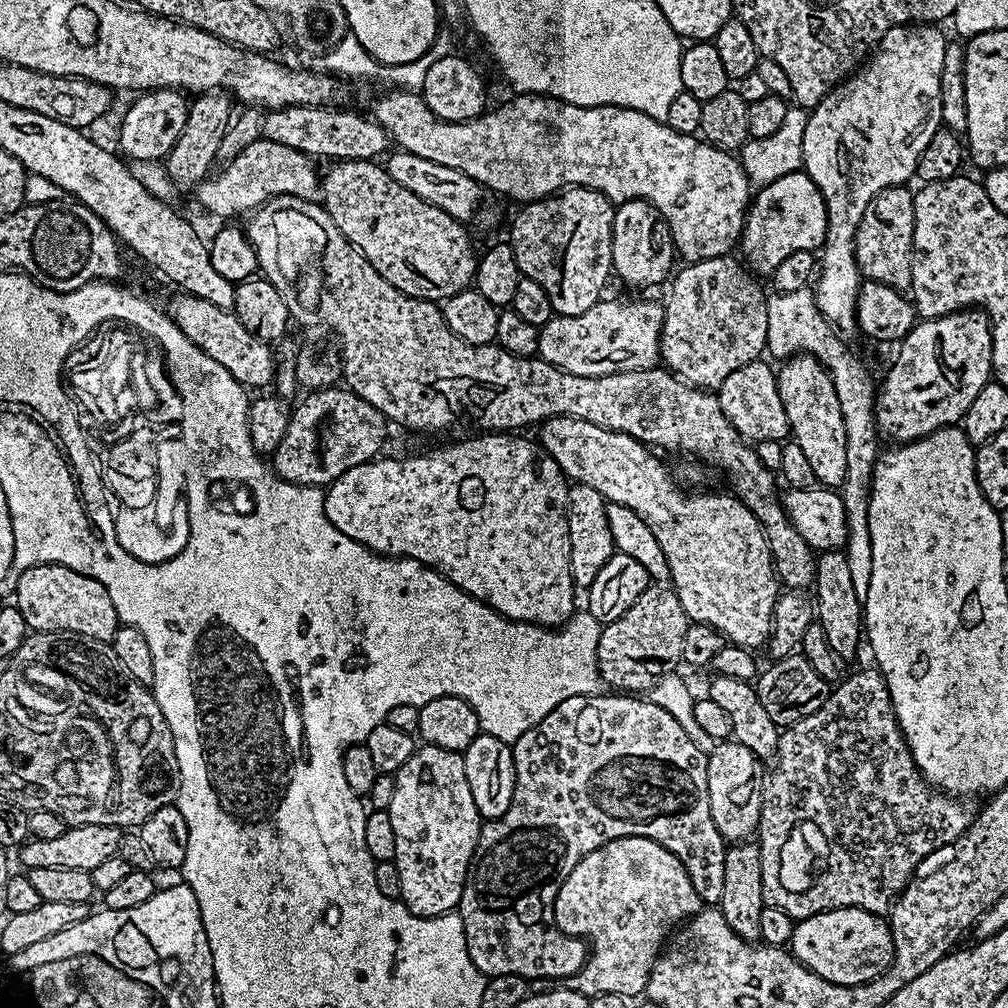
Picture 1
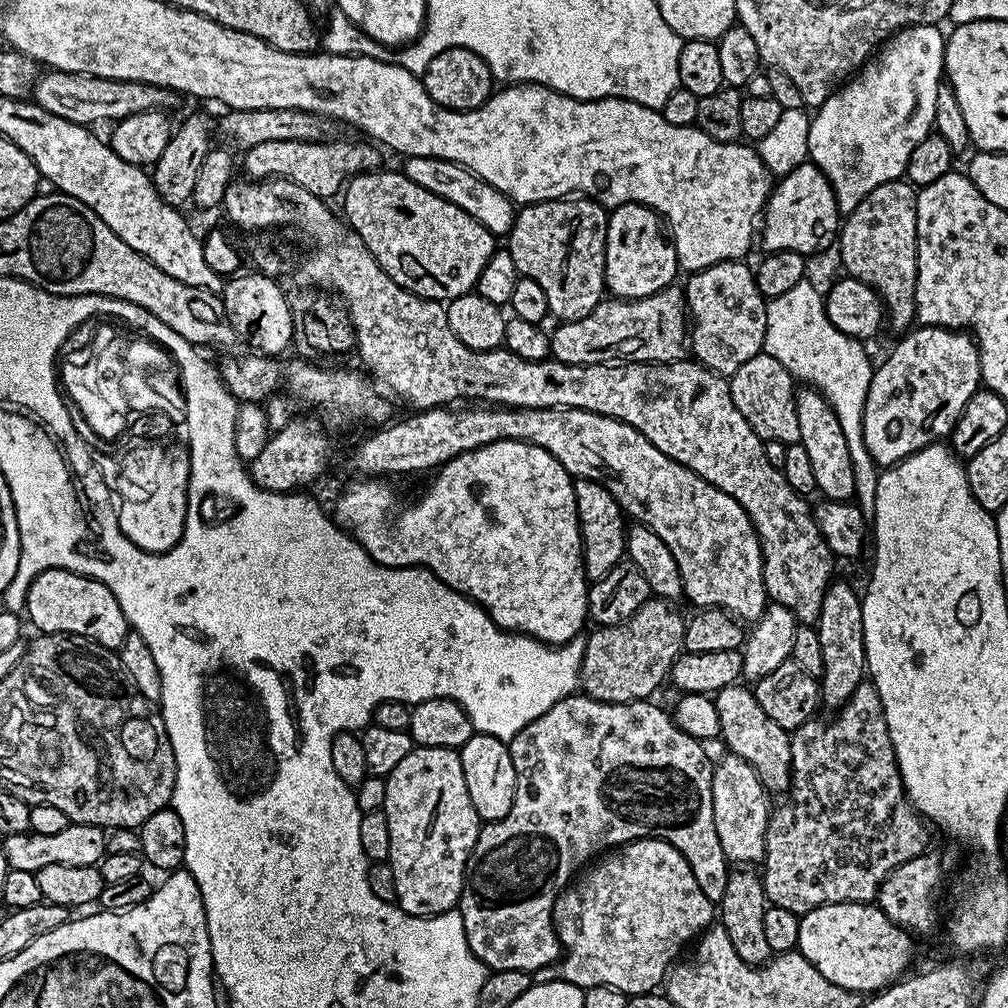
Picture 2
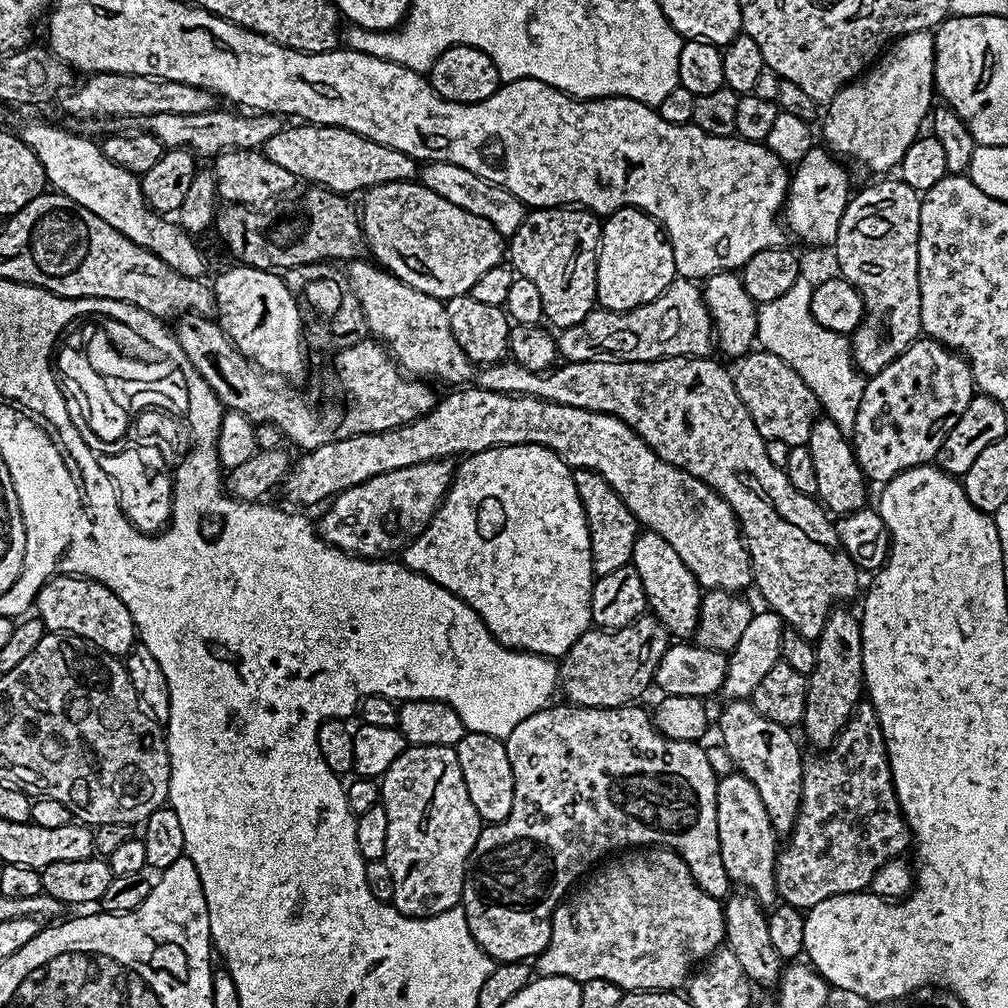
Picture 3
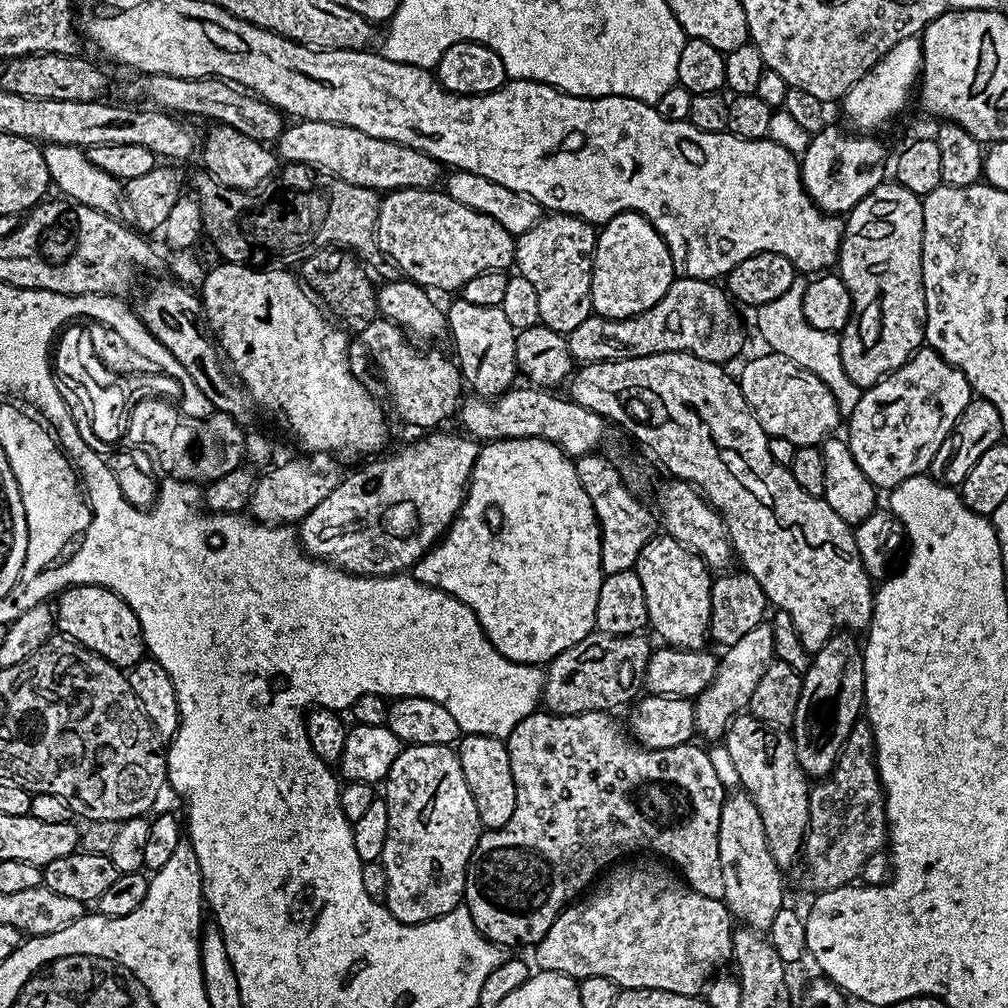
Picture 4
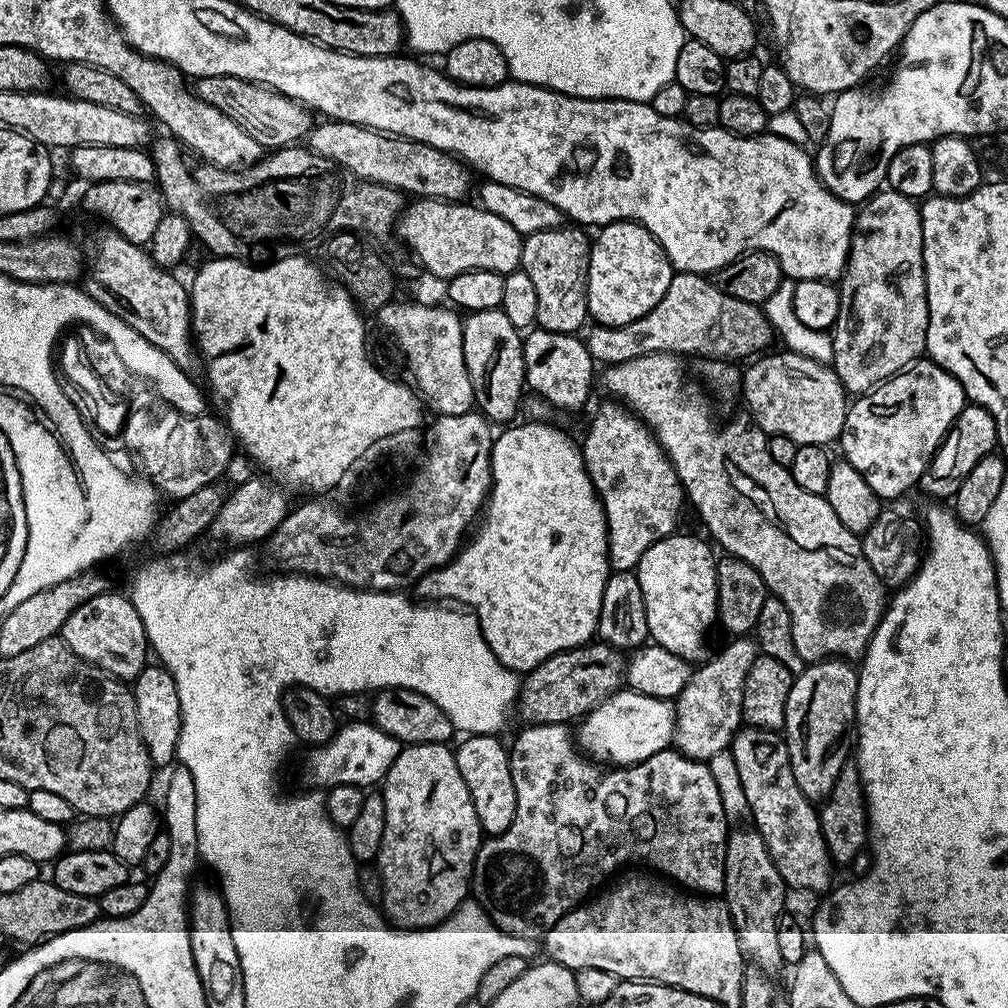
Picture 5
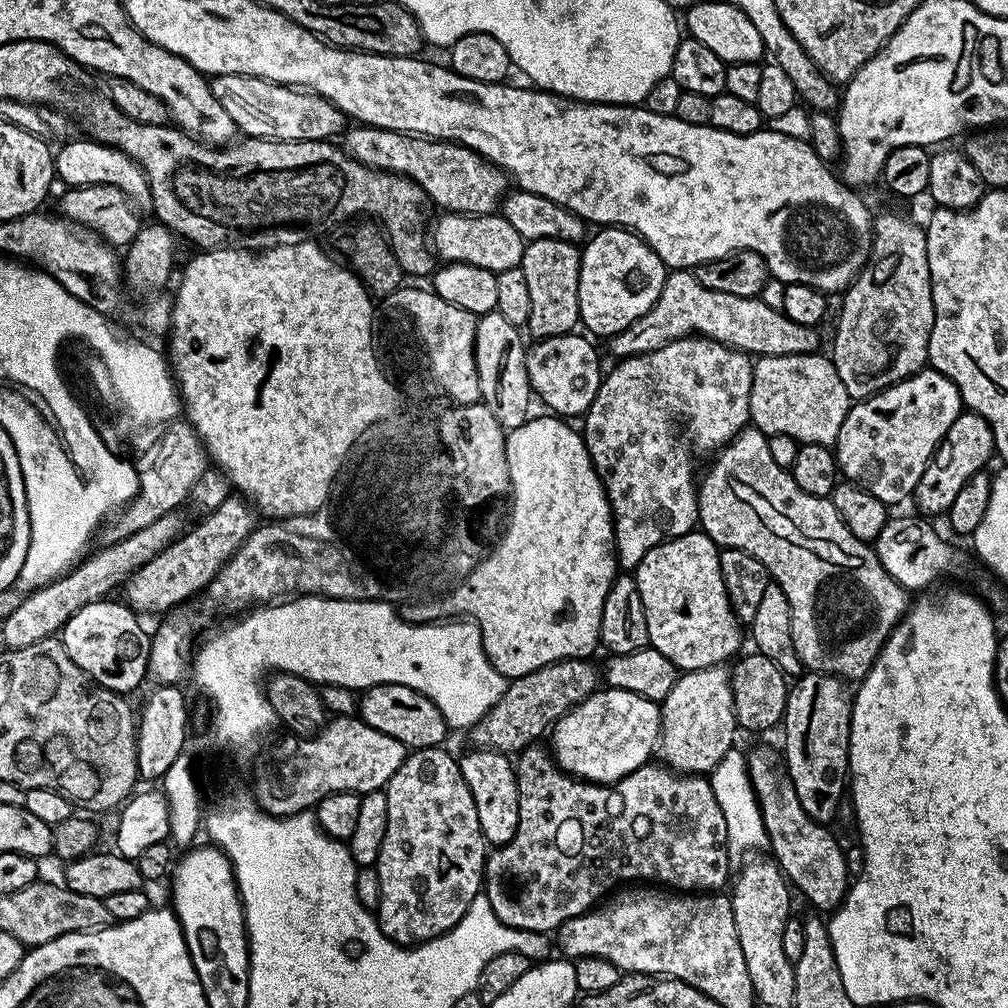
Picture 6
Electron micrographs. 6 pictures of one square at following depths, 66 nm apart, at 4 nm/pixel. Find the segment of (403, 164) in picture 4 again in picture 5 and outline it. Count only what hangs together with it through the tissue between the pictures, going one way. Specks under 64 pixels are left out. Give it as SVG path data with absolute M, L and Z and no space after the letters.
M329 119L320 123L308 133L307 147L322 158L333 160L340 168L350 170L359 180L397 188L412 198L460 202L467 197L464 195L472 184L473 173L459 156L452 156L429 144L408 140L405 136L379 132L361 124Z

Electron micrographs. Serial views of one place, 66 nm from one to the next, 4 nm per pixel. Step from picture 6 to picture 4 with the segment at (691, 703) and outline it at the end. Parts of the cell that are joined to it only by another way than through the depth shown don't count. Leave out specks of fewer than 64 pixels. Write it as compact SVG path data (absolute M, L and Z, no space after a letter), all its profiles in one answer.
M763 622L747 632L736 644L727 647L717 661L714 681L695 699L695 726L699 737L716 742L723 739L733 718L745 711L758 686L758 681L765 673L765 668L775 657L773 650L774 636L769 623Z

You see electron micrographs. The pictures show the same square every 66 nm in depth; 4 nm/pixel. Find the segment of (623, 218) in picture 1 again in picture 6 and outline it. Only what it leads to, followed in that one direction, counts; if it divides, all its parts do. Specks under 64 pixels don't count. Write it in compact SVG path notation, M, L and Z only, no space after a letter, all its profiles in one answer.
M604 226L597 232L600 233L592 241L589 239L580 253L578 306L580 324L588 327L589 333L597 332L601 338L607 338L626 330L658 302L666 269L662 258L635 232L615 226Z

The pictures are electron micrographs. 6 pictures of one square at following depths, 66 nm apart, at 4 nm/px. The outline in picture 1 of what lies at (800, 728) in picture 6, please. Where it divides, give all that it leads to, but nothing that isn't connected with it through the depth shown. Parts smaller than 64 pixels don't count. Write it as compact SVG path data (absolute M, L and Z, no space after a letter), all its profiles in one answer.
M844 550L835 552L822 552L816 559L816 579L814 581L814 607L815 619L822 626L822 630L826 630L826 639L830 642L830 650L834 650L834 654L838 654L841 661L848 662L856 656L860 644L862 648L862 637L865 635L864 630L864 605L862 598L858 594L858 590L854 590L854 581L850 574L850 562L848 561L848 553Z

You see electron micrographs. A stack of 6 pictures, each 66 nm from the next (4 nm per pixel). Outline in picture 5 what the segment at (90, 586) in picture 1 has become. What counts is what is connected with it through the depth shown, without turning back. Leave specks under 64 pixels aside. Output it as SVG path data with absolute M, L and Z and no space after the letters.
M115 590L103 592L78 606L78 610L66 618L62 639L78 658L125 682L135 681L149 663L150 645L142 618L131 599L127 595L119 596Z

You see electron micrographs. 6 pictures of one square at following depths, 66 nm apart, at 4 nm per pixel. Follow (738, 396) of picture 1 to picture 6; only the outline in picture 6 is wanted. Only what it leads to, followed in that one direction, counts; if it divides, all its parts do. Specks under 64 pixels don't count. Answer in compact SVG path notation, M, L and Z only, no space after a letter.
M827 355L761 356L752 366L750 420L768 436L787 434L805 444L835 445L850 397Z

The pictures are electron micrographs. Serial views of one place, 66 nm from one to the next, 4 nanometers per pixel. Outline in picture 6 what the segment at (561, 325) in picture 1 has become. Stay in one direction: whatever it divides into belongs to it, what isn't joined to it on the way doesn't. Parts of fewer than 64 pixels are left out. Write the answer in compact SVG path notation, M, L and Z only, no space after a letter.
M672 270L667 273L658 302L642 318L635 320L626 330L607 337L606 344L616 358L646 356L649 352L666 346L671 340L683 336L702 336L738 348L753 357L799 356L817 351L820 336L815 327L795 324L778 308L769 306L763 298L735 296L729 292L710 290L698 282L688 270Z

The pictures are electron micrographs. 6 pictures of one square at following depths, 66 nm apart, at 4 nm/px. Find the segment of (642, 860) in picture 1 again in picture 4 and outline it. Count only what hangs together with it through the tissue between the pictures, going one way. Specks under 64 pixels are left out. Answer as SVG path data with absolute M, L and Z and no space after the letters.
M656 858L645 860L648 860L645 864L620 862L607 869L587 895L554 918L550 930L534 945L535 967L539 971L561 972L577 982L591 976L610 978L622 990L645 988L695 996L723 969L720 967L724 963L729 963L734 917L728 905L723 900L698 894L667 863Z

